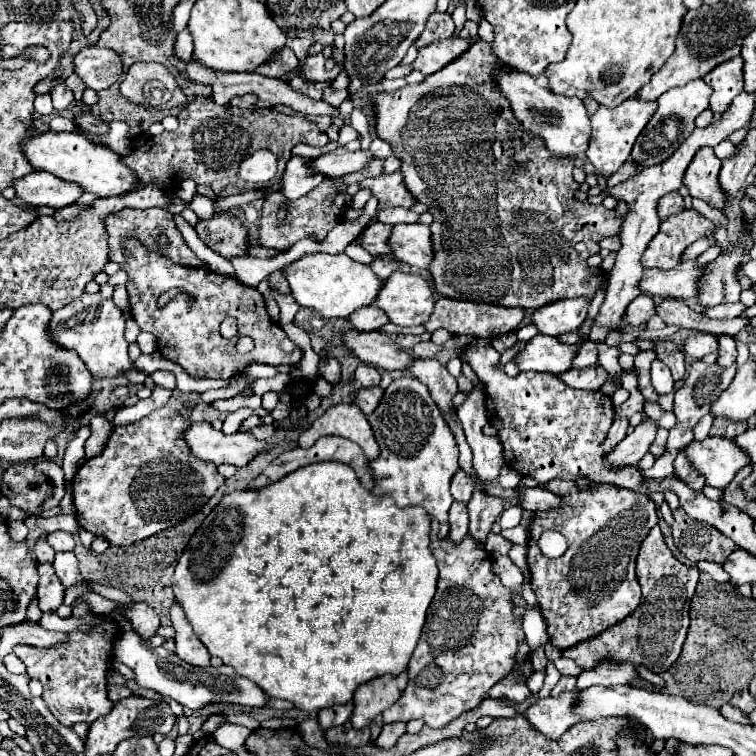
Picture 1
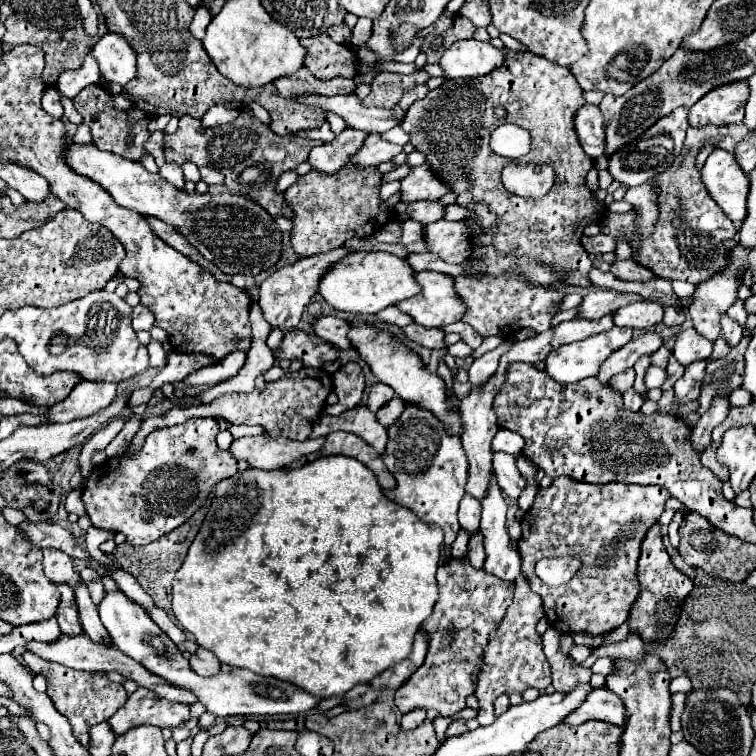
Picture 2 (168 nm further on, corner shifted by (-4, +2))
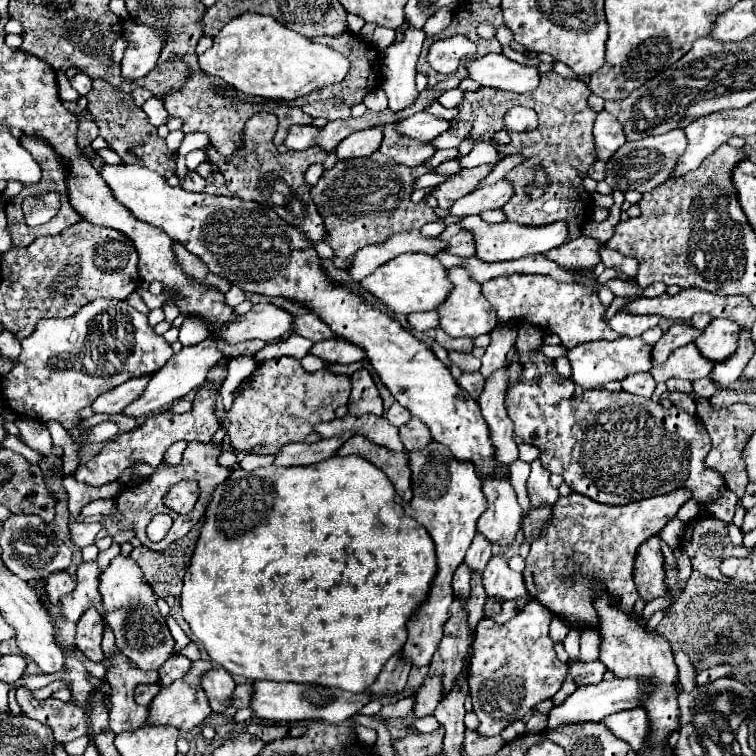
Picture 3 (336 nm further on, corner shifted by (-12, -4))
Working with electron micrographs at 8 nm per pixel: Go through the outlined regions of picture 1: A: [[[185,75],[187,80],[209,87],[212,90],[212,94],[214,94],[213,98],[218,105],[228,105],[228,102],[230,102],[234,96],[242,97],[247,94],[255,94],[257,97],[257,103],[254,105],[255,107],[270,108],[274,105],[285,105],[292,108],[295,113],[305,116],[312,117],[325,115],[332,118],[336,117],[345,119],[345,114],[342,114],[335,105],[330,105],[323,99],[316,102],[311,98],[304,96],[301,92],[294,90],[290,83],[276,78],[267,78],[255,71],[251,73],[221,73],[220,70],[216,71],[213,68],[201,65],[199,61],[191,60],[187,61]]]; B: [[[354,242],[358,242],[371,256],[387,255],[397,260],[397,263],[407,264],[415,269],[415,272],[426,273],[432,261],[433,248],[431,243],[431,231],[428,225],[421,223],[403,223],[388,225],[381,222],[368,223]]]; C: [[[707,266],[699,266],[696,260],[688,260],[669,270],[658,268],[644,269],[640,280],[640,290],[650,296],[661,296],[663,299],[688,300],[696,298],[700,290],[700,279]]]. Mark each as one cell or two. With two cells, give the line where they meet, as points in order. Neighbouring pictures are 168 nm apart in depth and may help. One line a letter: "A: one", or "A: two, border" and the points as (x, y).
A: one
B: two, border (393, 225), (386, 239), (390, 255)
C: one

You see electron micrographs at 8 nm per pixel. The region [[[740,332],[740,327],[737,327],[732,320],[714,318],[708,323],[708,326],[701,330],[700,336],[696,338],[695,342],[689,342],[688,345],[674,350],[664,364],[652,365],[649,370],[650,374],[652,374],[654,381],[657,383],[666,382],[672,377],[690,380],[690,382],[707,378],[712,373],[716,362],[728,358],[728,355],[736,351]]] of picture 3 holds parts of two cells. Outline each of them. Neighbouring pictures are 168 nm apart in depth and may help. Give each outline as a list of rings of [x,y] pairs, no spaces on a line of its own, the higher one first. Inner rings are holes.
[[[714,318],[701,330],[695,343],[713,363],[728,358],[737,349],[740,327],[727,318]]]
[[[695,342],[674,350],[664,364],[650,368],[650,374],[657,383],[666,382],[669,378],[681,378],[695,382],[709,377],[715,363],[702,354]]]

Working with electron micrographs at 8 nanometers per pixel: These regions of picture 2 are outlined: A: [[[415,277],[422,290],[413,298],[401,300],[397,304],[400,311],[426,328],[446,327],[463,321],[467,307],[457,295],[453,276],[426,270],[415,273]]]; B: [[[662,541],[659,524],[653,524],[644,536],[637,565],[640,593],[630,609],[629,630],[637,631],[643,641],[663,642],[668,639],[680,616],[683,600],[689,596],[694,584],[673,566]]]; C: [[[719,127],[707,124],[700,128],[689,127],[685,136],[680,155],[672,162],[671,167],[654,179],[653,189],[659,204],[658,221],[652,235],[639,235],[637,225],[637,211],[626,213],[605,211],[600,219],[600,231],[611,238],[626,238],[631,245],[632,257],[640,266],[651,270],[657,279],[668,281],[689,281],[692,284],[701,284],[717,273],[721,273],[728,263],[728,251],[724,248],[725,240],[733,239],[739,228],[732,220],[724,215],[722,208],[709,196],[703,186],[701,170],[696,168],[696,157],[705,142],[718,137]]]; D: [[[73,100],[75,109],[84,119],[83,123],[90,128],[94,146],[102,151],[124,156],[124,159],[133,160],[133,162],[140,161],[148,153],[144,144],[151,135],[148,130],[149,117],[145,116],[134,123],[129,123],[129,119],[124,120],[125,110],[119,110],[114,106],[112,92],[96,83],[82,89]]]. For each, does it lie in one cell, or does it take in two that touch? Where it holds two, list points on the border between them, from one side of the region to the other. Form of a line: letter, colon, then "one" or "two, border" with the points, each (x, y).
A: one
B: one
C: one
D: one

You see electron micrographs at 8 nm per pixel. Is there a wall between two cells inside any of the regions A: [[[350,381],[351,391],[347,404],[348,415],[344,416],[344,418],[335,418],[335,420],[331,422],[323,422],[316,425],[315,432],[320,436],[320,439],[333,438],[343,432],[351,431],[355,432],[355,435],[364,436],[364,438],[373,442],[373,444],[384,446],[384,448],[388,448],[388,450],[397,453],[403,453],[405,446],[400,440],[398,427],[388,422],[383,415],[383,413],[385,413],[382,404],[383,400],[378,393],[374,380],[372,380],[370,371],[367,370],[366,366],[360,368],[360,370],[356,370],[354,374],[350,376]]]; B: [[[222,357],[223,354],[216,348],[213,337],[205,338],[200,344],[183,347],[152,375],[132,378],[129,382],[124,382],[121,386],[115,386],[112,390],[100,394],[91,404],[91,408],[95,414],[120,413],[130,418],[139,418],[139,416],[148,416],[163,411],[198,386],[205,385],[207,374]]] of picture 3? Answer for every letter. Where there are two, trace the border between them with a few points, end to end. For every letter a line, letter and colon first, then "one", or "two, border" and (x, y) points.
A: two, border (348, 415), (356, 417), (368, 413), (382, 415)
B: two, border (149, 375), (148, 381), (141, 393), (120, 412)

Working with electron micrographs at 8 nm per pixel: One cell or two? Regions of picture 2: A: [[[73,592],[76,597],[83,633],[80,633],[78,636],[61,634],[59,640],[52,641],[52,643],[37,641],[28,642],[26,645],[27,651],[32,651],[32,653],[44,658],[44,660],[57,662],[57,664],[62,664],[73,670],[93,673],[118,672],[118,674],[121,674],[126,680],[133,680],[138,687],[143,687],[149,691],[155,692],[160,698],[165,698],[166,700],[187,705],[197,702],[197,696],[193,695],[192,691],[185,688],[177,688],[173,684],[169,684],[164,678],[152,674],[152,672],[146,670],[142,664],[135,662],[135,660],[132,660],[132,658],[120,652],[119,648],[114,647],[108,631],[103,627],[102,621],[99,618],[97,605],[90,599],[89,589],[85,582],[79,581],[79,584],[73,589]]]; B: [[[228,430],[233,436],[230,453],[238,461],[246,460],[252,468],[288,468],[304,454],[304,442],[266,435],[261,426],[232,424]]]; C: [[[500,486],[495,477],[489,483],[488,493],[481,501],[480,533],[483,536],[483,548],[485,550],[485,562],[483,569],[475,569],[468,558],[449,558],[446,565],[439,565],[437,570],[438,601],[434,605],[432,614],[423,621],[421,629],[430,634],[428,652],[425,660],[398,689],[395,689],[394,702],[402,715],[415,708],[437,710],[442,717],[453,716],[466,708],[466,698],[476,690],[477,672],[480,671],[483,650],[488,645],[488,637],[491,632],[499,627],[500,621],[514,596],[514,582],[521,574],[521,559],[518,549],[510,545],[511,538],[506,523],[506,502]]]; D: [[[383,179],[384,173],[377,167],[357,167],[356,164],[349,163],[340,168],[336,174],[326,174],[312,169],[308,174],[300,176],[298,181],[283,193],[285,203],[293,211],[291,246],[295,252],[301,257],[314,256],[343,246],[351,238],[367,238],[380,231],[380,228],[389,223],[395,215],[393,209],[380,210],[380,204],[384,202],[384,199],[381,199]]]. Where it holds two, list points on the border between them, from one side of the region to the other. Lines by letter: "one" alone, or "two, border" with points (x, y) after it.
A: two, border (83, 633), (95, 643), (106, 646), (112, 645)
B: two, border (266, 435), (263, 433), (244, 435), (233, 441)
C: two, border (483, 568), (485, 571), (513, 583)
D: one

